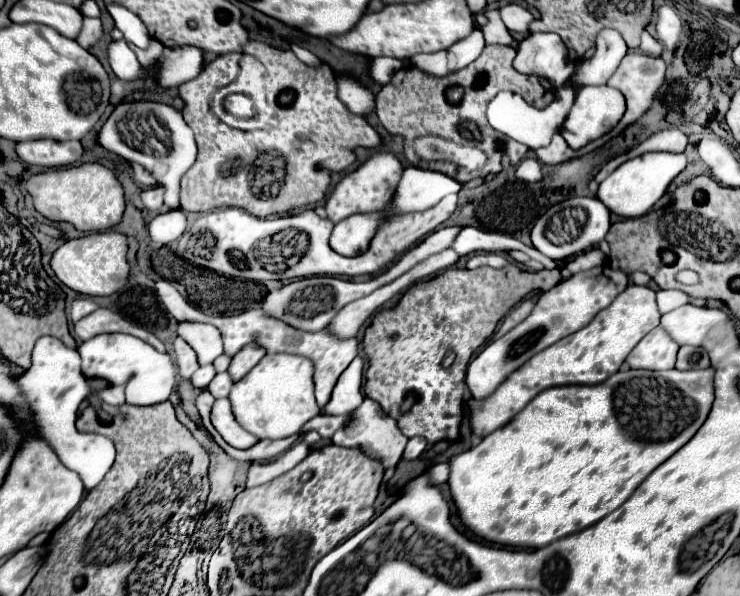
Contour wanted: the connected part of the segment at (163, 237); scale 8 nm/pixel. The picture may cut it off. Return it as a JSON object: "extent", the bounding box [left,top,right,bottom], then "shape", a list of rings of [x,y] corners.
{"extent":[148,210,186,246],"shape":[[[170,210],[166,214],[158,214],[150,220],[148,232],[152,242],[158,242],[162,246],[178,240],[186,230],[186,216],[182,210]]]}

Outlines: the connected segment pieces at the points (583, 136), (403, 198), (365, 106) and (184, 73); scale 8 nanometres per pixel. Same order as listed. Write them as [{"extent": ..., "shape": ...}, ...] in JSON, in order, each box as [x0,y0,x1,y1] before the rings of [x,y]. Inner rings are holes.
[{"extent":[560,86,626,150],"shape":[[[584,86],[576,94],[576,102],[574,102],[570,114],[566,116],[566,120],[560,128],[560,134],[564,136],[564,140],[568,142],[570,148],[578,150],[578,148],[586,146],[588,142],[600,138],[602,134],[610,132],[618,124],[618,120],[622,118],[624,110],[626,110],[624,96],[616,88],[610,88],[610,86]]]},{"extent":[392,168,460,214],"shape":[[[406,168],[398,190],[392,198],[392,214],[400,212],[420,212],[438,204],[444,196],[460,192],[460,182],[454,178],[422,168]]]},{"extent":[336,74,376,116],"shape":[[[344,74],[336,76],[336,86],[338,86],[338,98],[352,114],[368,116],[370,112],[374,112],[376,98],[366,86]]]},{"extent":[158,46,202,88],"shape":[[[194,46],[164,48],[160,56],[158,84],[164,88],[178,88],[180,84],[196,78],[202,70],[202,50]]]}]

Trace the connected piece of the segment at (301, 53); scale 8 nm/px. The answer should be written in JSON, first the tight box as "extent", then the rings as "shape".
{"extent":[291,43,321,66],"shape":[[[292,43],[291,50],[295,53],[298,59],[300,59],[302,62],[306,63],[309,66],[317,66],[321,64],[319,58],[317,58],[309,50],[306,50],[306,48],[302,48],[302,46],[298,46],[298,44]]]}

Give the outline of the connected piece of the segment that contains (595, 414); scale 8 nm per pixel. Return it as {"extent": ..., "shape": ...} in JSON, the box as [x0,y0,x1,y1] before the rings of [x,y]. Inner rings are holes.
{"extent":[448,368,714,548],"shape":[[[714,368],[706,370],[664,370],[664,372],[652,372],[652,370],[628,370],[628,372],[616,372],[608,380],[596,386],[554,386],[544,392],[540,392],[516,418],[512,418],[506,426],[500,430],[488,434],[478,446],[456,454],[448,460],[450,466],[450,476],[448,476],[448,486],[452,500],[458,508],[458,514],[462,522],[476,534],[482,536],[488,542],[496,542],[502,546],[516,546],[516,548],[542,548],[548,546],[554,540],[560,540],[564,536],[570,536],[574,532],[580,532],[598,520],[602,520],[606,514],[622,506],[630,494],[640,486],[640,482],[654,470],[658,468],[664,460],[668,460],[676,450],[680,450],[704,424],[710,408],[714,402]]]}

